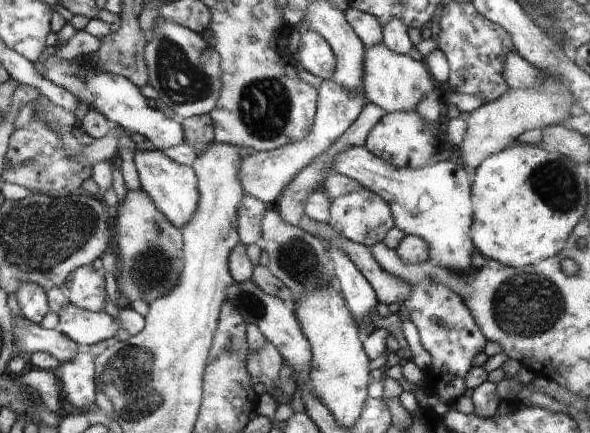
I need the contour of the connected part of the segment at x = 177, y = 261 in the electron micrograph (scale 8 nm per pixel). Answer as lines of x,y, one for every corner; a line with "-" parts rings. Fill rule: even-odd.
141,187
127,192
114,221
116,226
115,245
116,250
119,250
120,263
117,276
118,289
120,295
125,298
126,307
139,300
145,300
149,304
174,290
182,275
182,249
185,245
182,232
155,207
154,200

